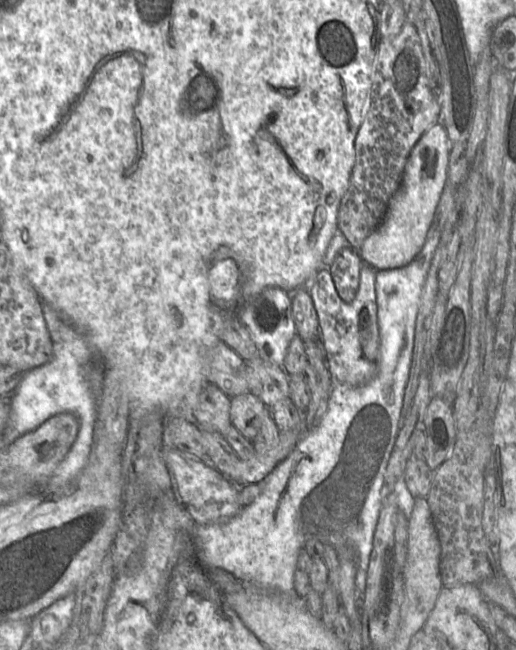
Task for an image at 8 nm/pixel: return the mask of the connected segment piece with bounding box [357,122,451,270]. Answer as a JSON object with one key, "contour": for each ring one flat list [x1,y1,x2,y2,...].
{"contour":[[441,122,427,130,412,148,399,189,389,200,380,225,357,251,376,270,407,266,422,249,448,179,451,142]]}

